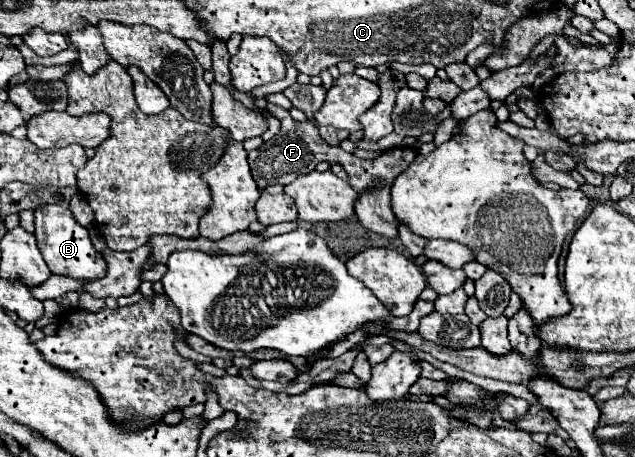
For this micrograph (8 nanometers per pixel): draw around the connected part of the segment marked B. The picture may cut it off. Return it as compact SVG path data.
M42 205L34 211L34 235L38 241L38 247L54 275L66 275L74 279L102 279L106 275L106 261L90 243L88 231L72 217L68 207L58 205Z

